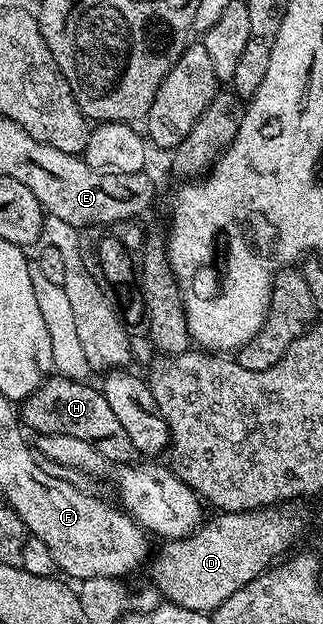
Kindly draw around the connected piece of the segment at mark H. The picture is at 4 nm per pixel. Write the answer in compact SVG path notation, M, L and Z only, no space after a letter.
M59 374L45 377L39 387L21 403L21 423L28 430L34 430L33 433L37 435L69 434L84 442L90 442L103 461L106 459L116 462L115 464L131 463L137 455L133 442L119 425L103 391L90 385L91 383L68 379Z

